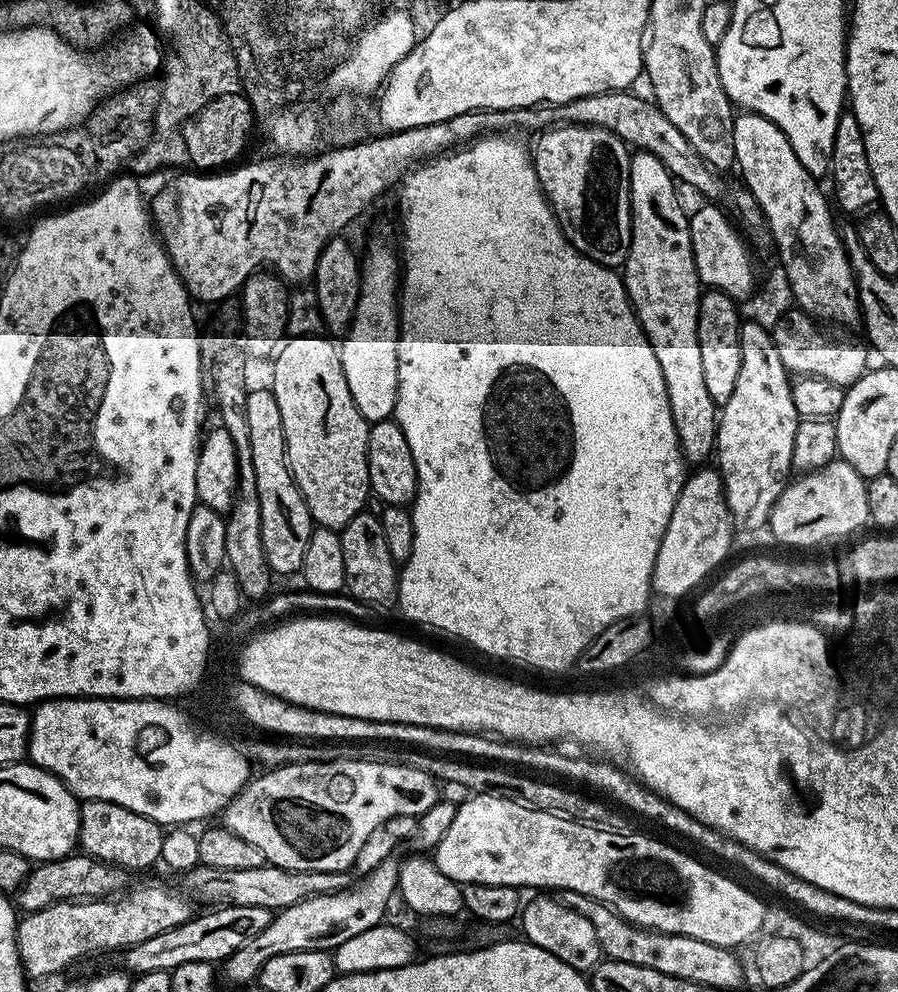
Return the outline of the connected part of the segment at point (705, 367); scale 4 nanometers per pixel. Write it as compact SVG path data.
M715 290L705 291L698 306L698 350L702 350L702 374L706 391L717 406L730 402L730 394L734 394L734 382L738 382L738 370L742 370L742 317L736 308L739 308L737 301L731 300L725 292Z

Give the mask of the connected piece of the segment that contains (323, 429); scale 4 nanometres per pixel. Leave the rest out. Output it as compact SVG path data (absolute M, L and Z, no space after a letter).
M324 334L292 337L279 345L272 364L270 390L282 410L282 430L286 434L288 469L296 480L298 490L310 510L313 521L322 528L342 530L350 518L365 511L370 495L368 486L369 421L358 410L342 370L340 349Z

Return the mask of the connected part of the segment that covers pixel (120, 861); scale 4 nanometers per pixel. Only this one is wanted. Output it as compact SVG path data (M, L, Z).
M85 800L80 805L79 847L82 849L83 855L93 856L94 859L107 864L116 864L125 870L150 867L152 863L160 860L164 834L165 829L161 825L154 824L150 818L146 818L142 814L134 814L134 810L126 810L126 806L118 806L109 800Z

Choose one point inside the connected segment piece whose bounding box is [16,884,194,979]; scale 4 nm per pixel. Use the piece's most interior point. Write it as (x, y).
(49, 939)

